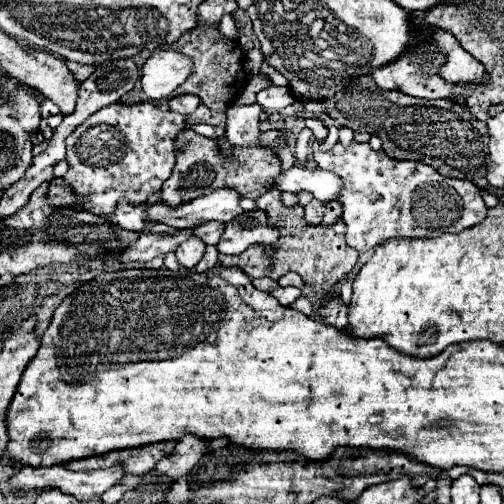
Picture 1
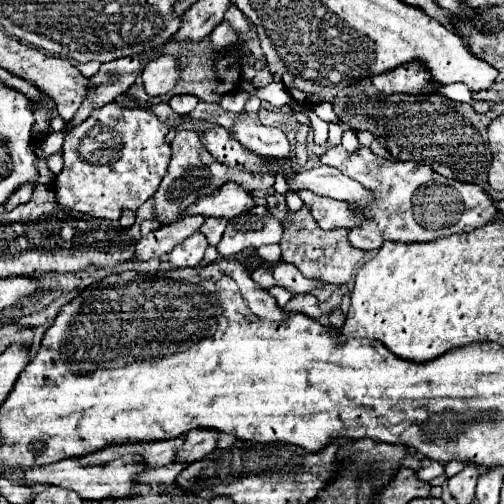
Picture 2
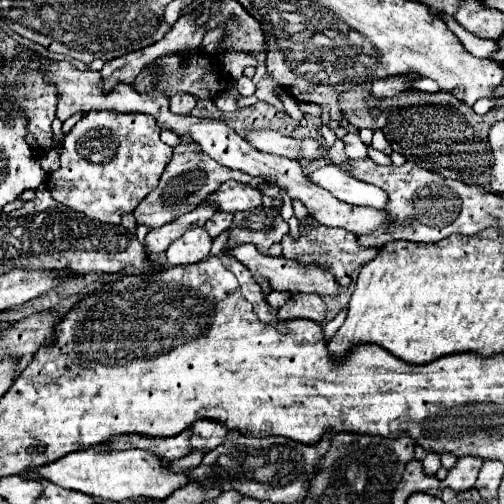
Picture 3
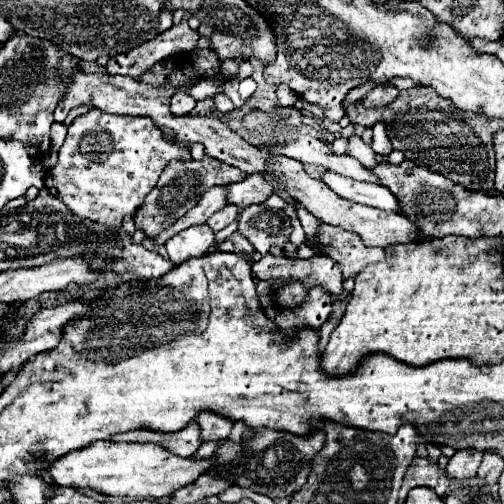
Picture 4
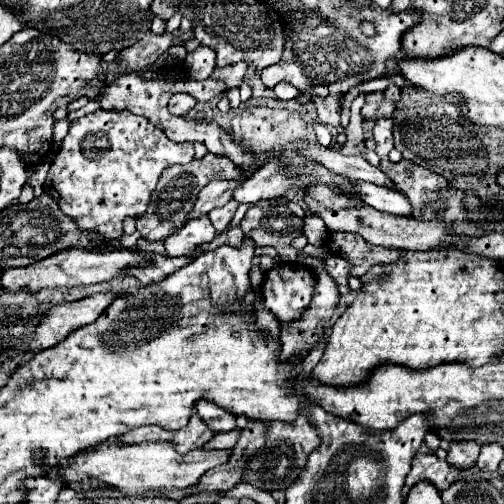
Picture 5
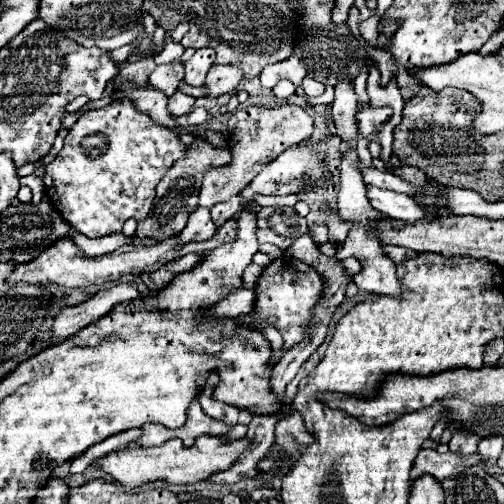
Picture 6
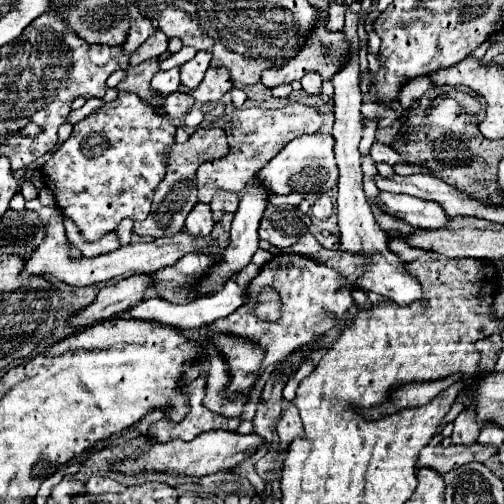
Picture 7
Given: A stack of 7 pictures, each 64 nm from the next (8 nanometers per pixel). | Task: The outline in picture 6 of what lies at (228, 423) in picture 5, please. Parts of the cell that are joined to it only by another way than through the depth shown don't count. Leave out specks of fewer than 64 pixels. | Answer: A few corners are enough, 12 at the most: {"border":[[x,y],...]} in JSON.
{"border":[[210,372],[200,394],[200,406],[208,416],[238,422],[240,410],[212,398],[218,376]]}

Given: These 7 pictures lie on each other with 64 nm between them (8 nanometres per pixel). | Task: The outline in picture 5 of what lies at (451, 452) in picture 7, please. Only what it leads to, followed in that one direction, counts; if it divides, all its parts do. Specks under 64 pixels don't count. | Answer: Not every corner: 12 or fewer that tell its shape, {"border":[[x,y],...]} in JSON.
{"border":[[418,452],[406,486],[428,480],[444,490],[462,470],[436,454]]}

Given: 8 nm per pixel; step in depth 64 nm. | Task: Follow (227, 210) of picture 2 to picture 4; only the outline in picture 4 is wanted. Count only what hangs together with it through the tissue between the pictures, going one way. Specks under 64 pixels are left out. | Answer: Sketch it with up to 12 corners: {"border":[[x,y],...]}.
{"border":[[256,172],[228,186],[228,202],[240,208],[274,194],[272,176]]}

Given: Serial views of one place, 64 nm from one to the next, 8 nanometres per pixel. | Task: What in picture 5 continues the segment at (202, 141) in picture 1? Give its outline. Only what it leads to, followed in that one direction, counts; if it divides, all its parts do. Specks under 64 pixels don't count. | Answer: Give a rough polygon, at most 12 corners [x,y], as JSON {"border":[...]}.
{"border":[[210,152],[162,172],[136,228],[146,240],[178,232],[198,192],[214,178],[238,178]]}

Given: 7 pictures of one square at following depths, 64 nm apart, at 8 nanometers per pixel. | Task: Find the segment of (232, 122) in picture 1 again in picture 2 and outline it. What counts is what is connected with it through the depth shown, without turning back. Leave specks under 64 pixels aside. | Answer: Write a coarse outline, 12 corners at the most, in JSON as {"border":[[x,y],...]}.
{"border":[[250,96],[232,134],[252,152],[288,158],[290,142],[278,128],[258,124],[260,100]]}

